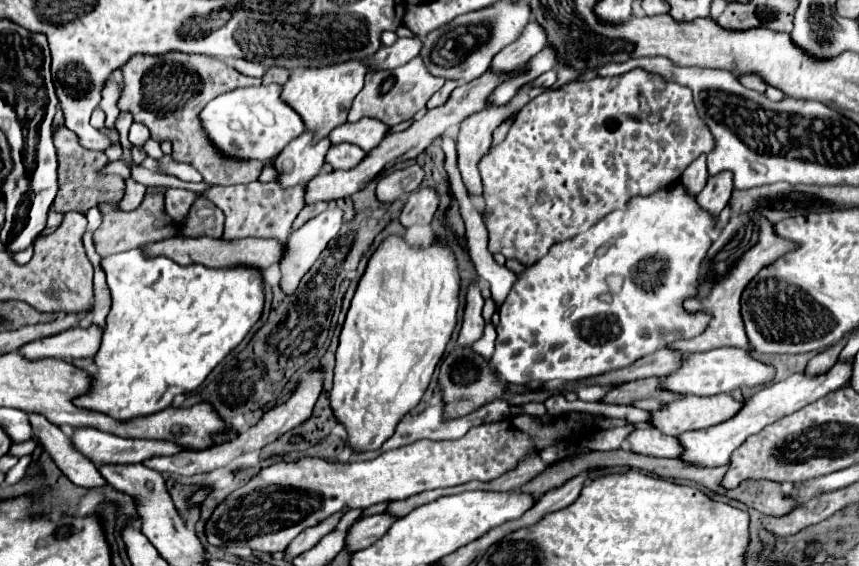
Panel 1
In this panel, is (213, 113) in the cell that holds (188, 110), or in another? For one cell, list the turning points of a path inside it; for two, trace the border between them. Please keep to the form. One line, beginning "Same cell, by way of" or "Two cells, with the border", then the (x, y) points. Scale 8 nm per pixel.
Two cells, with the border (244, 88), (228, 91), (212, 99), (199, 114), (199, 120), (202, 120), (203, 132), (206, 132), (206, 136), (211, 139), (217, 150), (224, 152)

